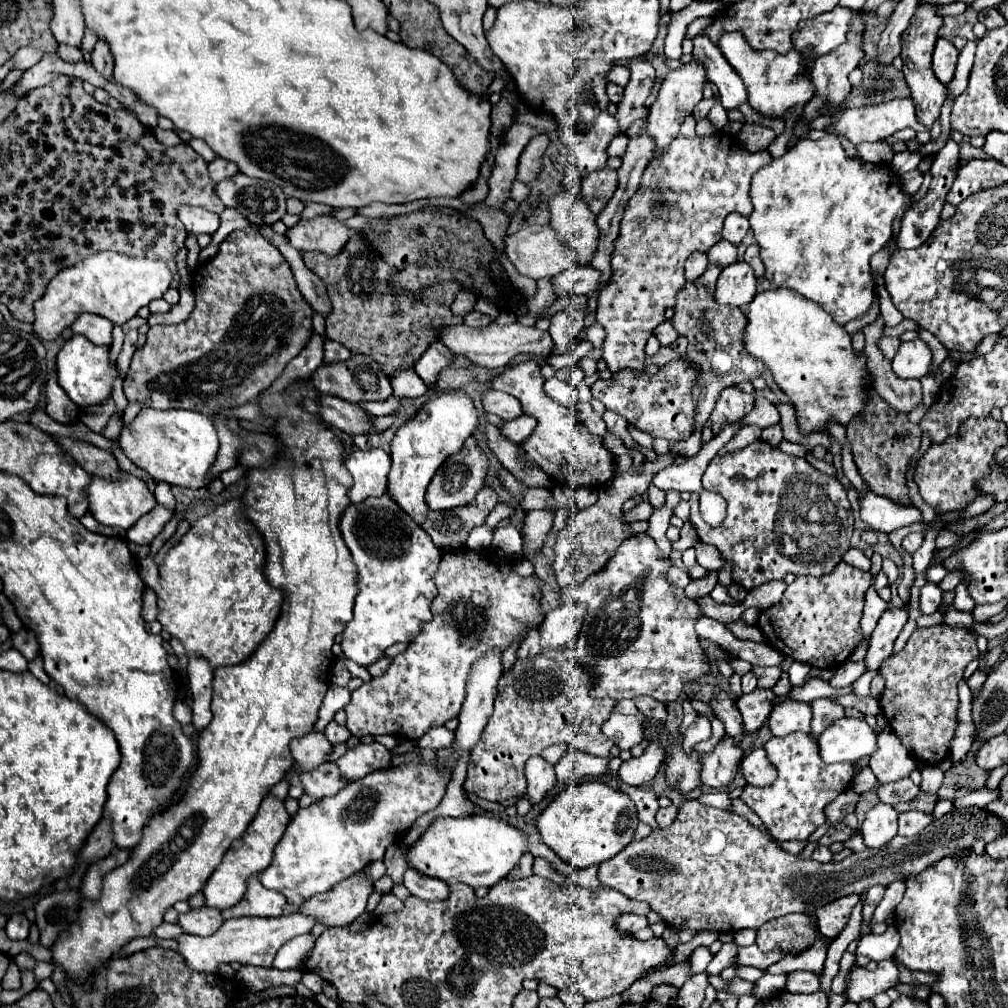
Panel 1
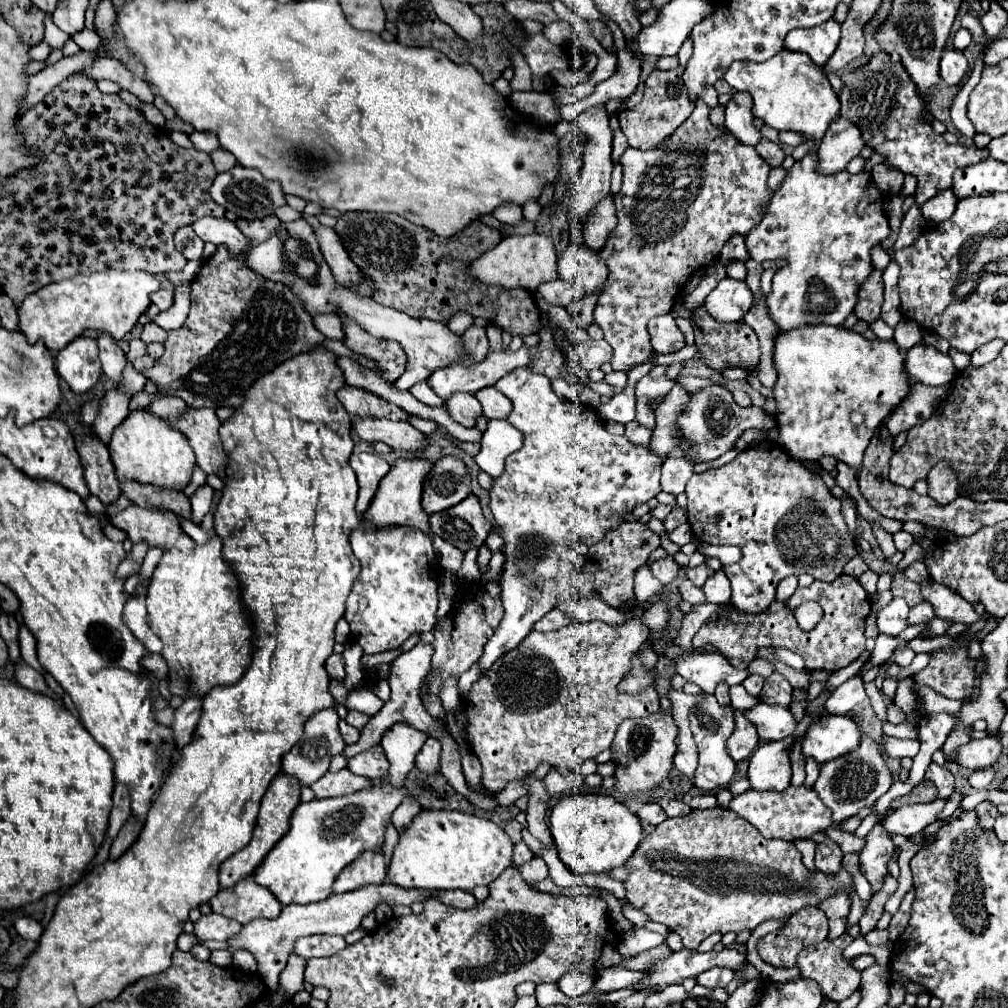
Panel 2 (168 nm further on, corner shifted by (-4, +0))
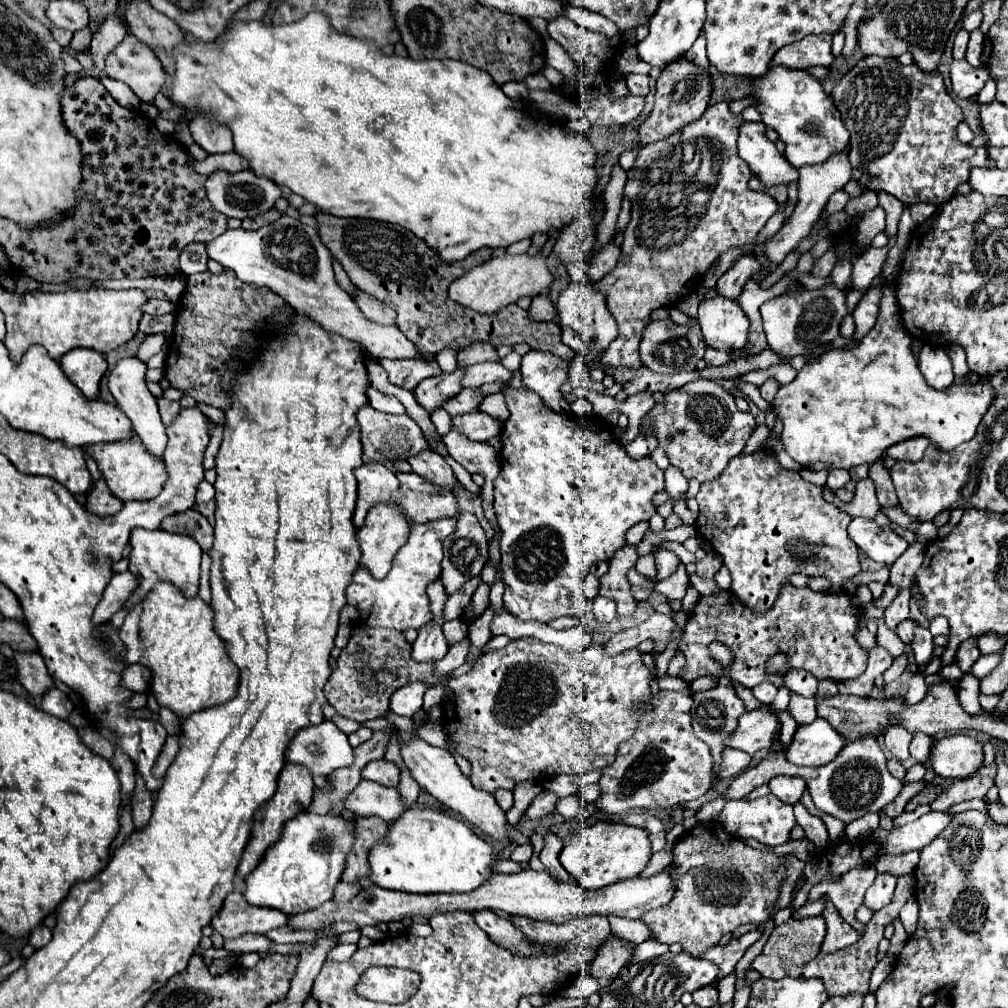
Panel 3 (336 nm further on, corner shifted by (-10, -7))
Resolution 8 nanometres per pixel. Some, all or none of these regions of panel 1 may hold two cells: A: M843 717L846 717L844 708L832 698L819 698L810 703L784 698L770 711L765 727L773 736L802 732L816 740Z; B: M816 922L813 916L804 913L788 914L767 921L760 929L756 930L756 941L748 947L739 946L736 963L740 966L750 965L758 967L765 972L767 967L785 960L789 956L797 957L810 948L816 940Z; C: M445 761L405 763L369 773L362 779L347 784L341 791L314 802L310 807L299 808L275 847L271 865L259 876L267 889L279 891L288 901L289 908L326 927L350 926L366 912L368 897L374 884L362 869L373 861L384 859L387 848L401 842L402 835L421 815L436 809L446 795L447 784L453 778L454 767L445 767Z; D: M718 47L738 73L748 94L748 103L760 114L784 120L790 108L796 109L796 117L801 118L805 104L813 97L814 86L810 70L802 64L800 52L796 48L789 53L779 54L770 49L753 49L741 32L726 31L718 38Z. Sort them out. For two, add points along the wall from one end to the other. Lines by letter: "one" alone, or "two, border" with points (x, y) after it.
A: two, border (810, 703), (812, 713), (810, 734)
B: two, border (756, 943), (756, 946), (764, 951), (775, 948), (803, 950)
C: two, border (361, 872), (355, 872), (347, 876), (327, 891), (319, 892), (307, 898), (293, 909)
D: one

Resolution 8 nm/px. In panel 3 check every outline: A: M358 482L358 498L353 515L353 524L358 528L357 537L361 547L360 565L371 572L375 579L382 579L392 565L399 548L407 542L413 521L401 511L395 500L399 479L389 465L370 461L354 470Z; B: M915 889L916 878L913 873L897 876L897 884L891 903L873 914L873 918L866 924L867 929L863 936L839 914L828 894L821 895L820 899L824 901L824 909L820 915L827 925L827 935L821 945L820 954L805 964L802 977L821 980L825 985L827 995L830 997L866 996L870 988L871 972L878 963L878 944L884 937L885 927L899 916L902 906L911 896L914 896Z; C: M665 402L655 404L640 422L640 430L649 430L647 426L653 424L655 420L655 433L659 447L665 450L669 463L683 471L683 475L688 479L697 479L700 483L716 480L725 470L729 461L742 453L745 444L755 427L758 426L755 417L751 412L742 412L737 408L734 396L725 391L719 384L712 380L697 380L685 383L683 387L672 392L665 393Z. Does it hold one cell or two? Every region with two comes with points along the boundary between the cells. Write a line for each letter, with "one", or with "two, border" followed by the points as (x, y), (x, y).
A: two, border (394, 500), (378, 501), (365, 514), (363, 523), (358, 529)
B: two, border (861, 935), (851, 945), (846, 945), (833, 952), (820, 952)
C: one

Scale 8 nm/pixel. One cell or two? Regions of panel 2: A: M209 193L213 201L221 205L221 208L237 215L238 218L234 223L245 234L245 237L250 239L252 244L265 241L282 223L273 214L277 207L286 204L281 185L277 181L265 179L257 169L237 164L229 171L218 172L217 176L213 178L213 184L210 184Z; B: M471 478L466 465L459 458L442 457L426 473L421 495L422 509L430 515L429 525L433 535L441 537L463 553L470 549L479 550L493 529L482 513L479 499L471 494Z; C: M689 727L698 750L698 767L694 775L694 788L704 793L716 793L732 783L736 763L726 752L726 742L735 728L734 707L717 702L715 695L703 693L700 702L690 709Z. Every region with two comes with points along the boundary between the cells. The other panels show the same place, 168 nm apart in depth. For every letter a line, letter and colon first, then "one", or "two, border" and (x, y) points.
A: two, border (272, 214), (252, 219), (238, 218)
B: two, border (470, 494), (459, 502), (433, 512), (430, 515)
C: one

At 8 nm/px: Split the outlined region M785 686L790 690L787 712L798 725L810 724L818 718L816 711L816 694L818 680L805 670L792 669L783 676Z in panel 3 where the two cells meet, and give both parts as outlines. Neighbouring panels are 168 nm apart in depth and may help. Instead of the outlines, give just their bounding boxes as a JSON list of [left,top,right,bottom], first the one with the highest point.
[[783,669,818,698],[786,691,818,725]]

